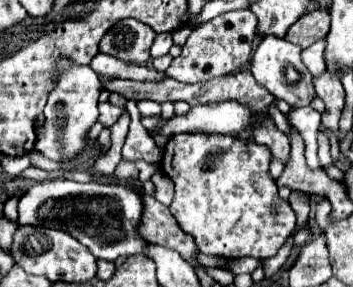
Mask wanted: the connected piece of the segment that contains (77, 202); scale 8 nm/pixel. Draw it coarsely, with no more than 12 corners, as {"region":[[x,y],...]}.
{"region":[[37,182],[19,224],[63,230],[115,262],[137,234],[137,186]]}

